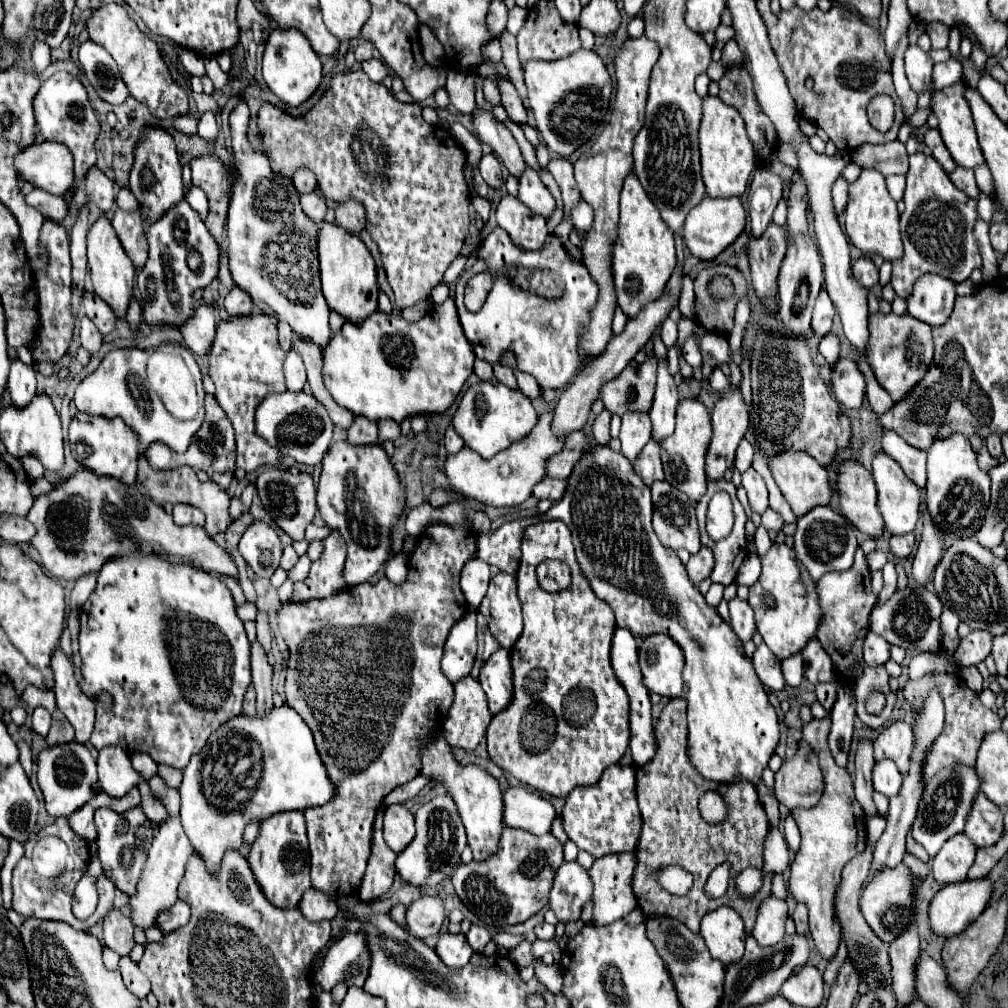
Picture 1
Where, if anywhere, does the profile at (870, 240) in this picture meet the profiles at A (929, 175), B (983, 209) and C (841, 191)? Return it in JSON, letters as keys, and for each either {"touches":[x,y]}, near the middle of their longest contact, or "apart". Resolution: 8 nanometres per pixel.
{"A":{"touches":[900,238]},"B":"apart","C":{"touches":[847,200]}}

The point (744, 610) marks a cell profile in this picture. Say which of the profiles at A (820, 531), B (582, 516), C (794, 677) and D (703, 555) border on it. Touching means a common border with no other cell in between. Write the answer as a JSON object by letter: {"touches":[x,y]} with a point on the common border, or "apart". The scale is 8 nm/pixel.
{"A":"apart","B":{"touches":[734,633]},"C":"apart","D":"apart"}

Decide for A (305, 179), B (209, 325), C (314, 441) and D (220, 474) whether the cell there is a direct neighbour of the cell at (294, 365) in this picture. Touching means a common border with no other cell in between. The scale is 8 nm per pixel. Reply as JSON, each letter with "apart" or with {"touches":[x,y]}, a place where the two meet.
{"A":"apart","B":"apart","C":{"touches":[296,391]},"D":"apart"}

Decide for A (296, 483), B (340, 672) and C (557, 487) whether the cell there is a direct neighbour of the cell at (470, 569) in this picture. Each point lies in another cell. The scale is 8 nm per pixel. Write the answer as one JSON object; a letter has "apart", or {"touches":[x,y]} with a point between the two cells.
{"A":"apart","B":{"touches":[459,582]},"C":"apart"}

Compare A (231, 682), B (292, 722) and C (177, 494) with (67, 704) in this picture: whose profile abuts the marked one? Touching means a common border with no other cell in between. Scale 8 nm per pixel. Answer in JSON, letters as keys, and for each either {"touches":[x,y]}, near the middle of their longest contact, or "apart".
{"A":{"touches":[94,723]},"B":"apart","C":"apart"}

